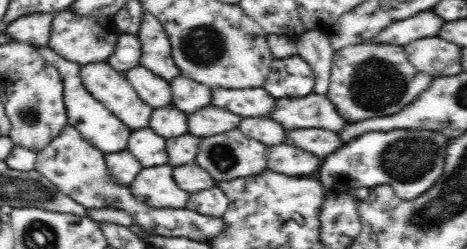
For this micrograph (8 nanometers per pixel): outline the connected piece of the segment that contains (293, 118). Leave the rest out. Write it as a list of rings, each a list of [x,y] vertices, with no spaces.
[[[309,93],[302,97],[281,97],[275,104],[273,114],[268,118],[275,118],[275,122],[285,126],[287,130],[295,128],[327,128],[339,132],[349,124],[339,116],[339,111],[327,95]]]

